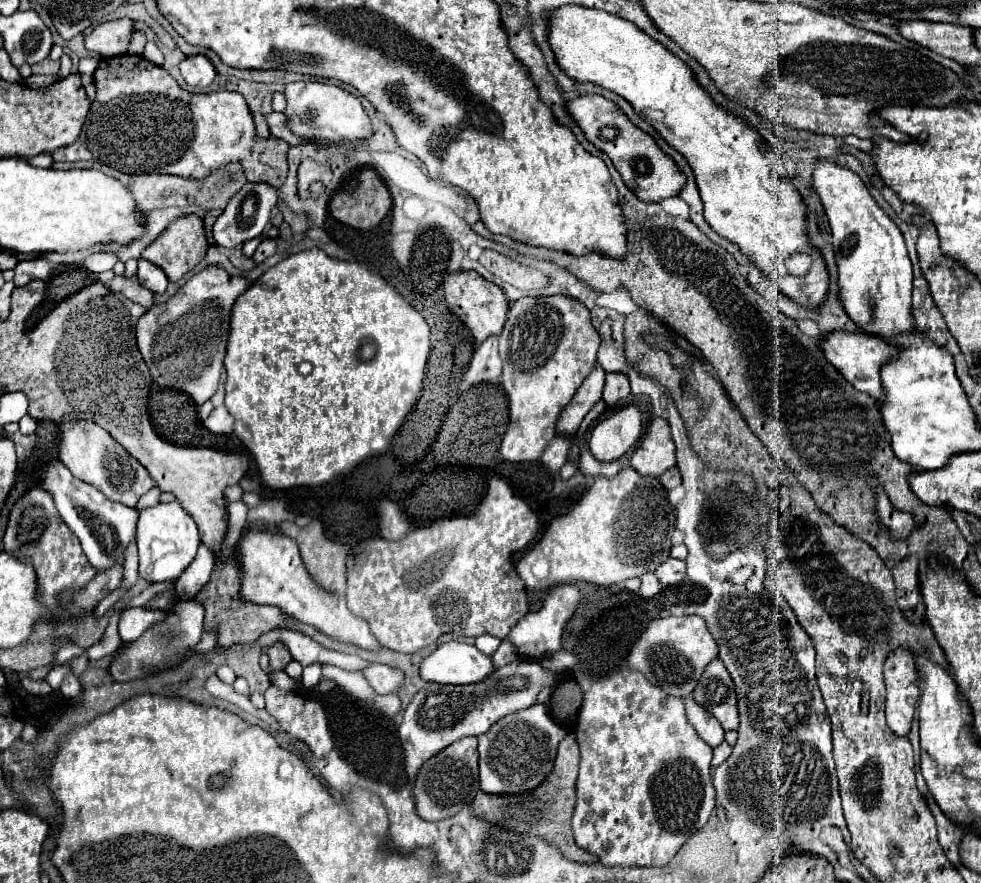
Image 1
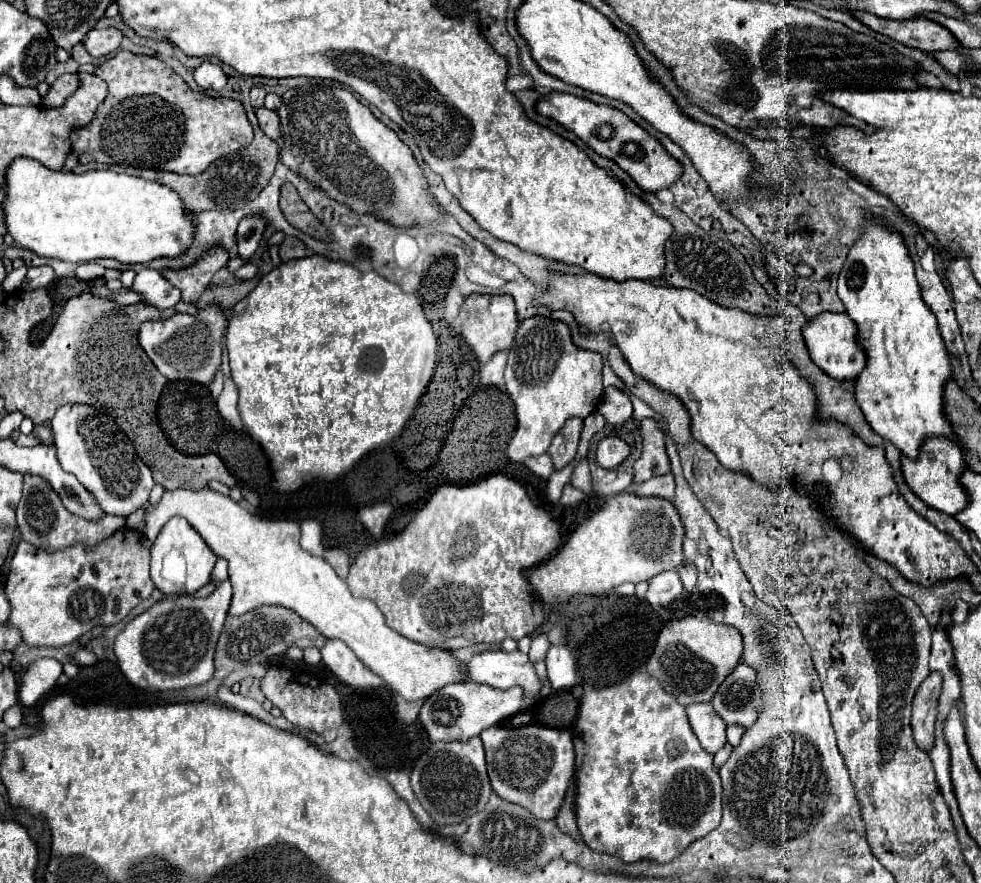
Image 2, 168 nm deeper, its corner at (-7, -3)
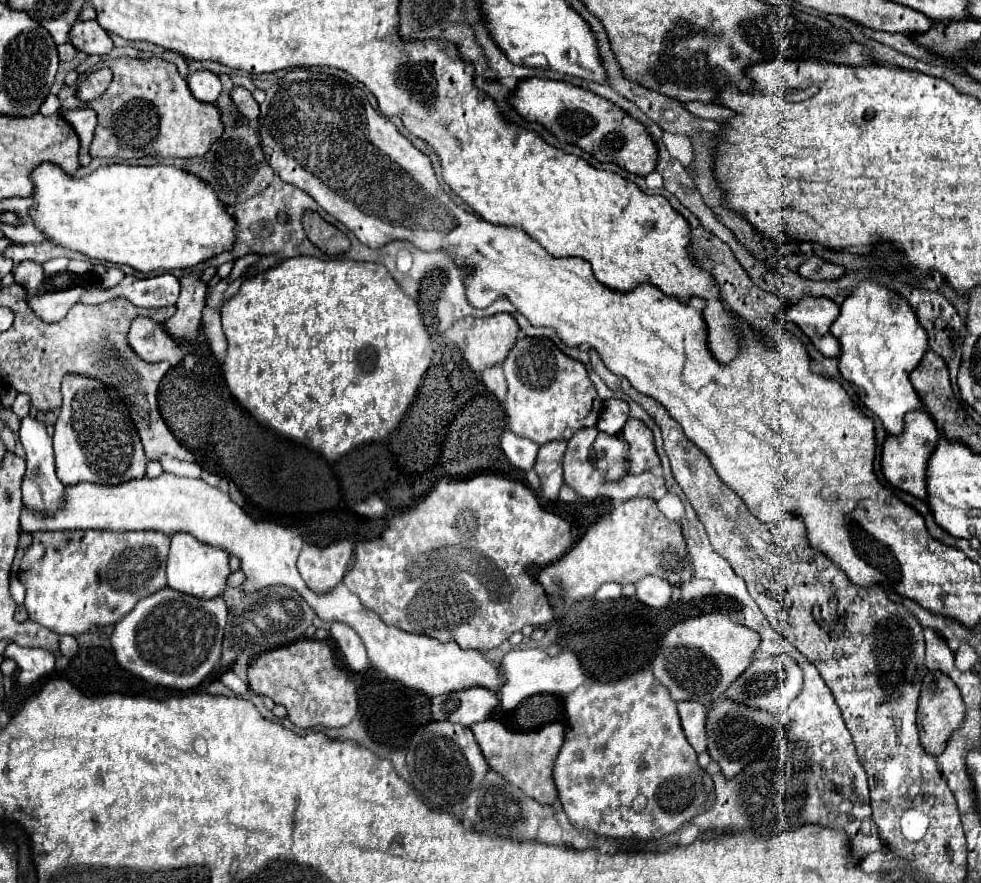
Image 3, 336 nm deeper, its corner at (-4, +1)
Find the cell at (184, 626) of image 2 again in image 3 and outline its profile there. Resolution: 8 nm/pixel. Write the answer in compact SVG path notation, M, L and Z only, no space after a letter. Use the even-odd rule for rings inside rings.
M166 587L152 597L138 601L132 613L128 613L124 619L116 623L112 631L114 635L112 651L124 669L128 669L130 673L154 685L172 687L172 689L192 689L192 687L198 687L218 665L220 653L222 653L224 627L226 627L226 603L222 597L204 601L204 599L188 597L186 593Z

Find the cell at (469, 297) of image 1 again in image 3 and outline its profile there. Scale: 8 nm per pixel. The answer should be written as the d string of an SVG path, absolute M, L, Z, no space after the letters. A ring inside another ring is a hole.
M502 313L502 315L494 315L494 317L484 317L484 319L476 319L476 317L466 317L460 319L454 327L448 329L446 337L462 351L468 367L474 373L482 373L484 369L492 367L492 365L502 365L504 359L508 357L510 349L514 347L516 339L518 339L518 323L512 315Z

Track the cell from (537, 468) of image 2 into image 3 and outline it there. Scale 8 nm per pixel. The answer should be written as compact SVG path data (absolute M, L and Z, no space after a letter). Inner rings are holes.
M506 429L500 437L500 449L504 451L506 459L514 467L518 467L522 471L530 471L534 467L534 461L538 455L538 445L528 441L526 437L518 437L516 433Z

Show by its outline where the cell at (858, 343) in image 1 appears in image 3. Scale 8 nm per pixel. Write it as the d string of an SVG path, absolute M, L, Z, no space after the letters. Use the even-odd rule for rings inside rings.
M802 297L798 303L788 305L782 317L796 323L812 345L826 357L838 357L840 345L830 333L830 325L838 317L840 307L828 297Z

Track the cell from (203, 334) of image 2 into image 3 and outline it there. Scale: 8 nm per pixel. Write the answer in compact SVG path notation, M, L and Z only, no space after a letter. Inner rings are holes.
M138 317L136 323L132 323L128 331L128 347L144 361L156 363L156 361L170 361L176 365L184 355L188 355L194 347L192 345L172 345L168 341L168 333L160 323L154 323L150 319Z

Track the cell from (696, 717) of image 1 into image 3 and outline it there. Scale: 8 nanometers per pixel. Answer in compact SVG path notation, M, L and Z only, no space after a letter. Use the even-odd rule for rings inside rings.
M680 701L678 713L682 721L684 735L696 753L706 751L706 733L704 733L704 717L708 713L708 705L694 701Z

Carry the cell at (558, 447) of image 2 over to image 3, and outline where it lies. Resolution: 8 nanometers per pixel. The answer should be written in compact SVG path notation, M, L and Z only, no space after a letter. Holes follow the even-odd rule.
M550 441L548 445L542 445L534 463L534 471L540 477L540 489L538 495L556 501L558 491L562 487L562 455L566 449L566 441Z

